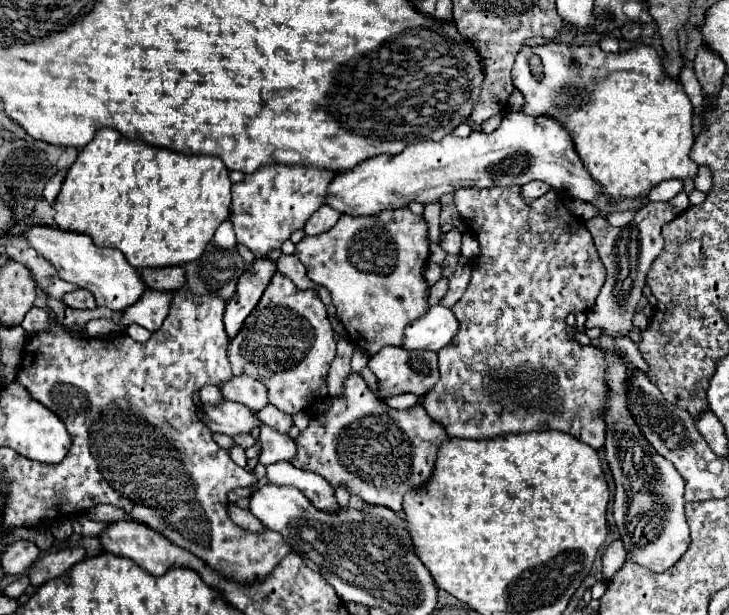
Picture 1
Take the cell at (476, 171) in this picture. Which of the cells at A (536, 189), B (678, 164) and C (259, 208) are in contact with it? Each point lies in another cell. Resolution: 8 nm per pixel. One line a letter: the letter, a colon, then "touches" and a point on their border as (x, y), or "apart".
A: touches (537, 180)
B: touches (574, 145)
C: touches (326, 188)

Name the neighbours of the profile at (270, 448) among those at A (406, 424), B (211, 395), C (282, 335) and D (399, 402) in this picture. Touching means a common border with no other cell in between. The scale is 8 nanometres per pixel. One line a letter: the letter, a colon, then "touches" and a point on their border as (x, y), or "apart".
A: touches (296, 450)
B: apart
C: apart
D: apart

